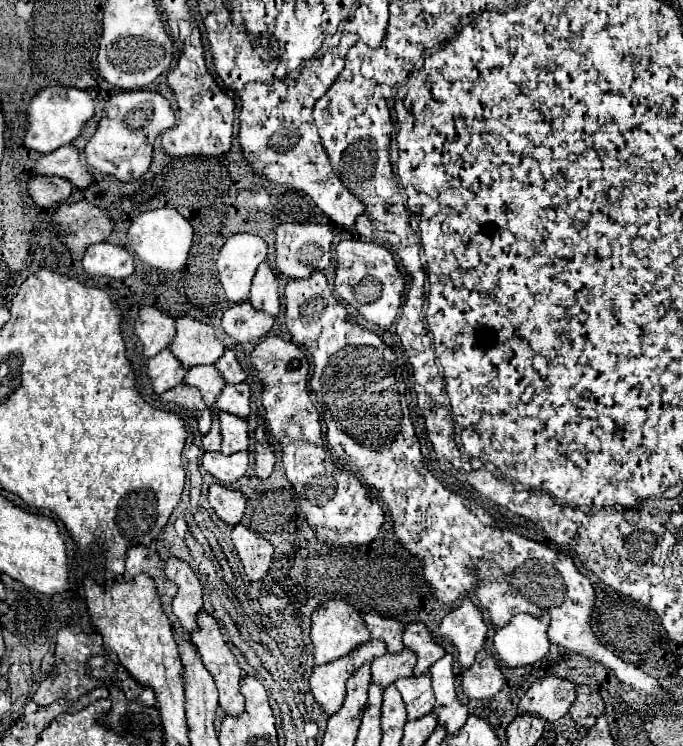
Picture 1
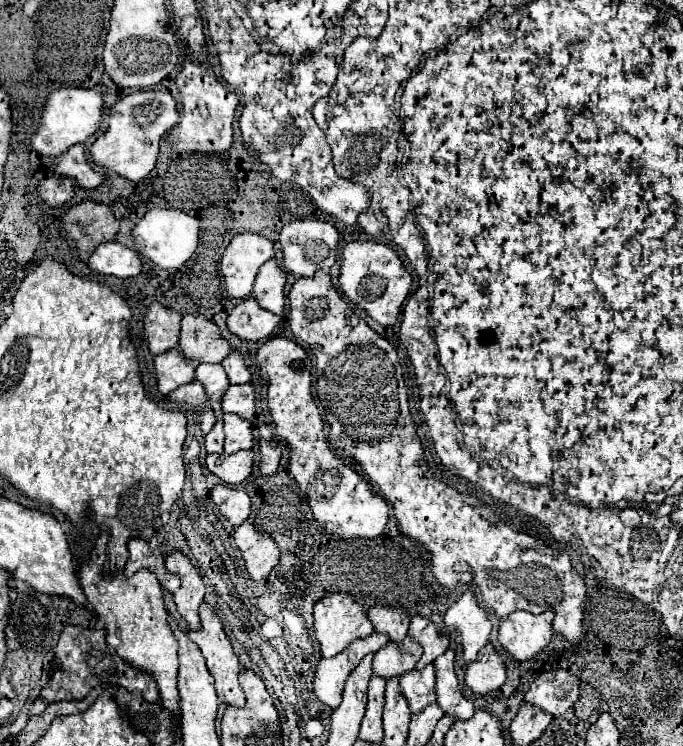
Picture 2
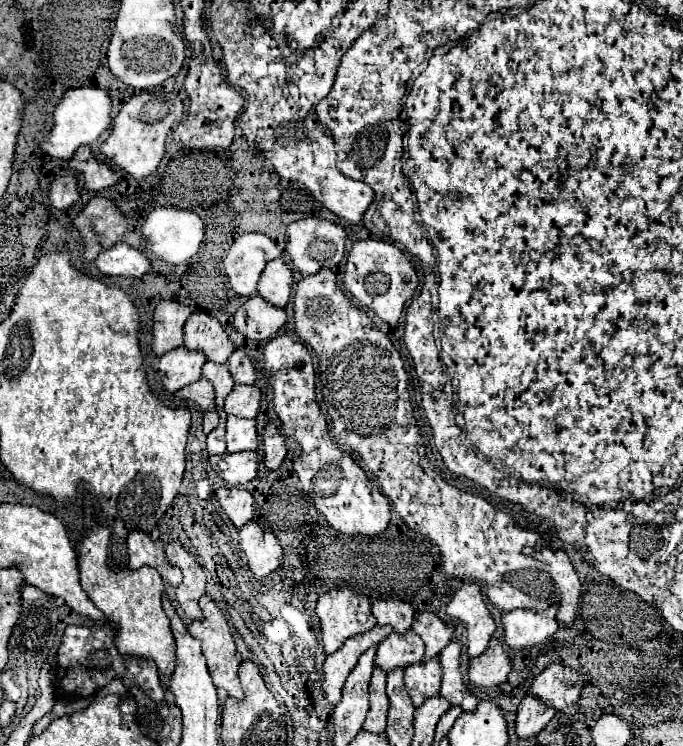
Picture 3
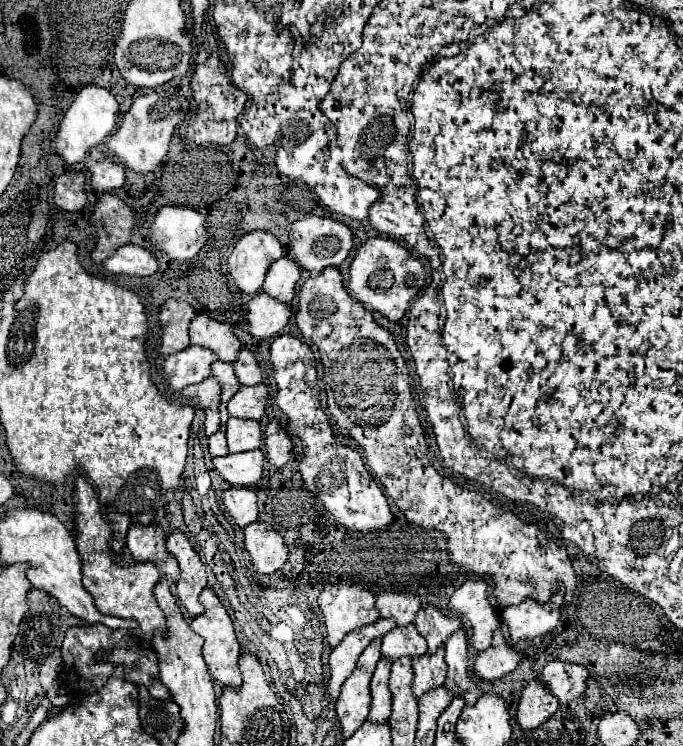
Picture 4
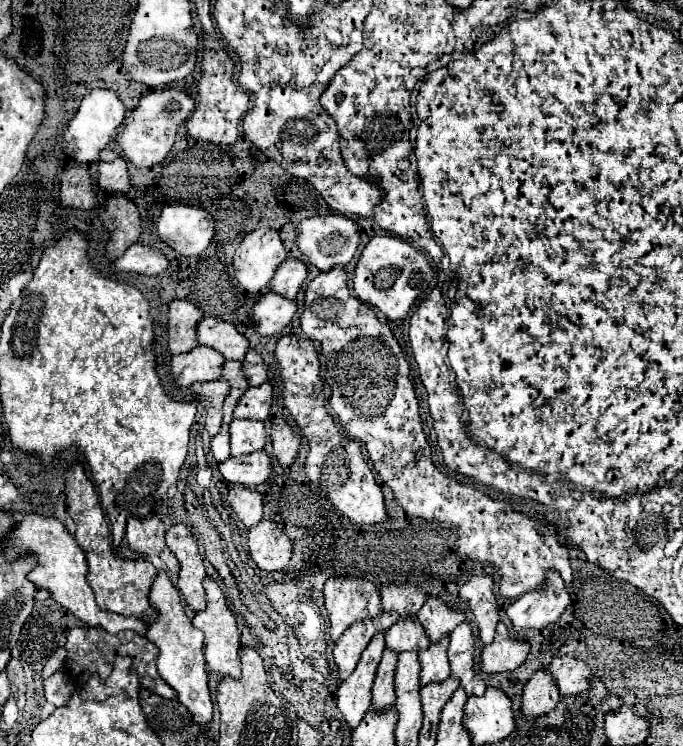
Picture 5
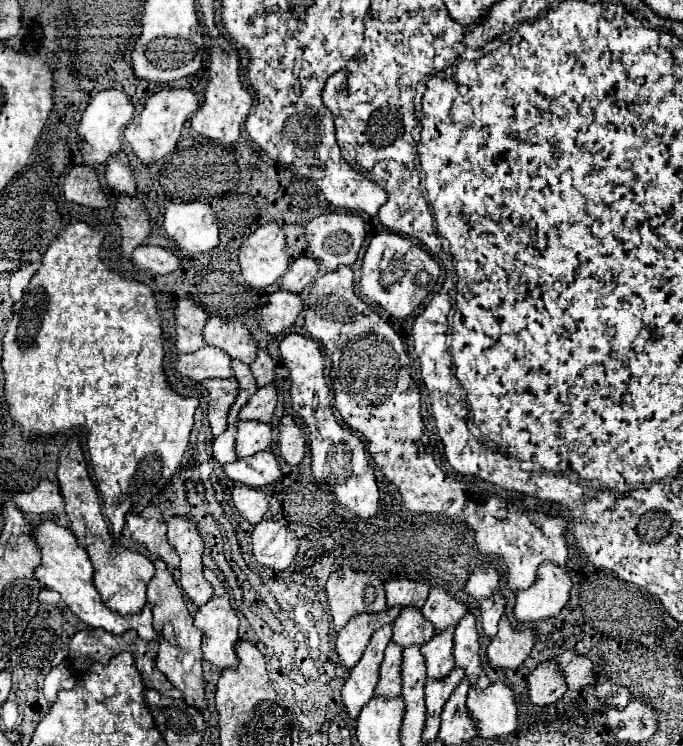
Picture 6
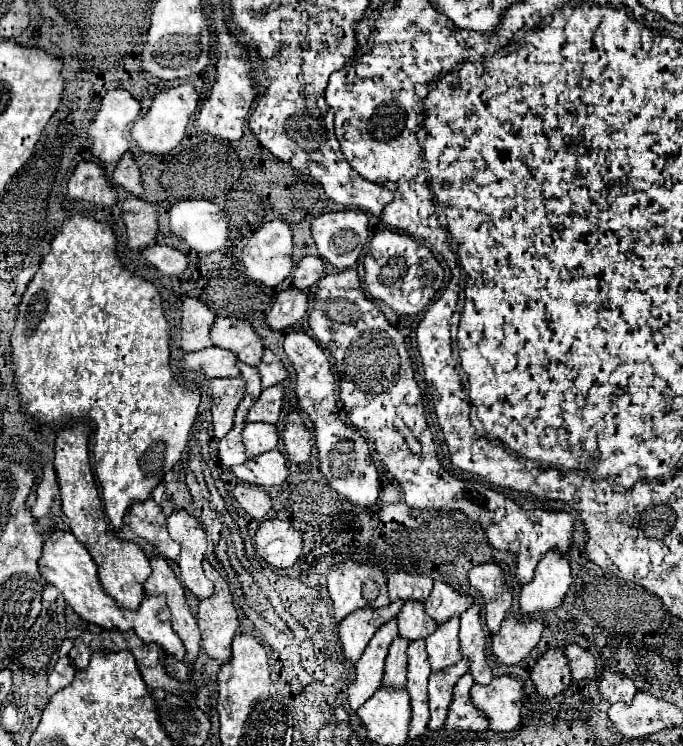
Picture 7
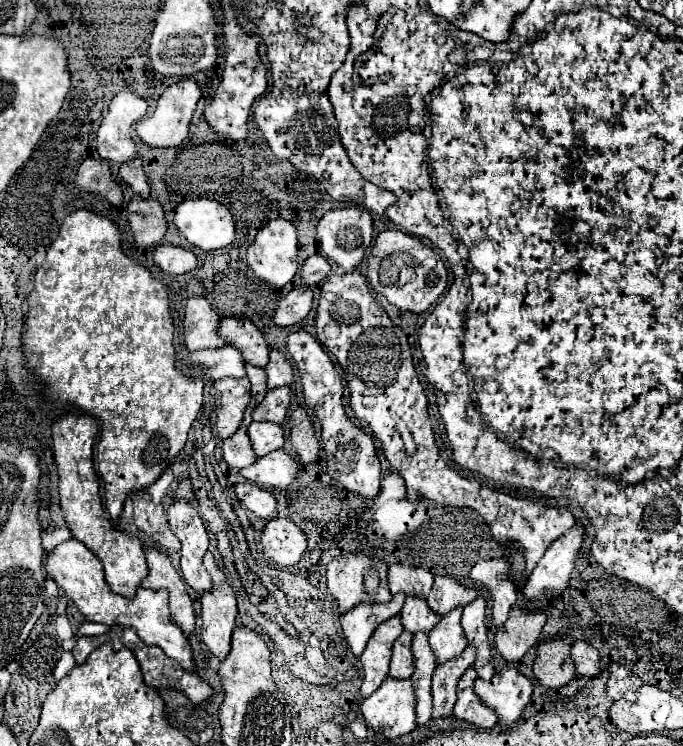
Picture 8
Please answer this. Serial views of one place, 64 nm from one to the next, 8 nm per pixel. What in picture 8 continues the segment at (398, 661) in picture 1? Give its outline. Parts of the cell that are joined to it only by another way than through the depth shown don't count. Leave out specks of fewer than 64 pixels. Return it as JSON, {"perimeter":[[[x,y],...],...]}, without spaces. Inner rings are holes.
{"perimeter":[[[406,596],[400,616],[408,632],[430,632],[440,620],[440,616],[436,616],[436,612],[428,608],[426,598],[414,598],[414,596]]]}

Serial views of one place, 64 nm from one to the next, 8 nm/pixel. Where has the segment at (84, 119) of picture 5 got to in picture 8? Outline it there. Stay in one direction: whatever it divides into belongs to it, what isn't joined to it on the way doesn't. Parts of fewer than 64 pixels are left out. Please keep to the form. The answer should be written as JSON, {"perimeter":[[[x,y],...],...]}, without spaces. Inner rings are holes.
{"perimeter":[[[120,92],[112,104],[108,114],[104,116],[98,130],[98,154],[108,162],[124,164],[134,160],[136,144],[134,144],[134,124],[144,120],[148,112],[148,104],[142,96],[134,92]]]}

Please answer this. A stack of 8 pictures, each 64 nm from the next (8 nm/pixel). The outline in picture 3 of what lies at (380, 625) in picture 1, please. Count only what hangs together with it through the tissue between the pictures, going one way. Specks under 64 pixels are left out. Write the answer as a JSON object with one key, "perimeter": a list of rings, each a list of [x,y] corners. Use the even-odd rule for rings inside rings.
{"perimeter":[[[380,598],[372,602],[372,614],[378,618],[378,624],[390,624],[394,632],[406,632],[412,626],[416,612],[416,606],[406,600]]]}

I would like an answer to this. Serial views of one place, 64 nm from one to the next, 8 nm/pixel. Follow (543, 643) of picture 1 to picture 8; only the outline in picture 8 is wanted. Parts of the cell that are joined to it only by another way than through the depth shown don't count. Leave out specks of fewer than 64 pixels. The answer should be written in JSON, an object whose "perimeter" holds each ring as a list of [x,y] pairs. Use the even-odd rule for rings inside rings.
{"perimeter":[[[576,524],[546,550],[546,554],[540,558],[538,566],[532,570],[524,586],[526,600],[558,596],[566,588],[582,540],[584,540],[584,530]]]}

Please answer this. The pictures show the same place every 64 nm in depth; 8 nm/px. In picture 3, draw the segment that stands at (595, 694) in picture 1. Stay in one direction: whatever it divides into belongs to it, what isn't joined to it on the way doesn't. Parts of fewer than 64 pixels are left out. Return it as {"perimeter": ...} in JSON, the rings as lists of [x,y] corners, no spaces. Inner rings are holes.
{"perimeter":[[[586,684],[586,688],[582,690],[580,708],[586,716],[590,716],[594,720],[598,720],[603,713],[614,712],[610,700],[598,688],[594,688],[592,684]]]}

